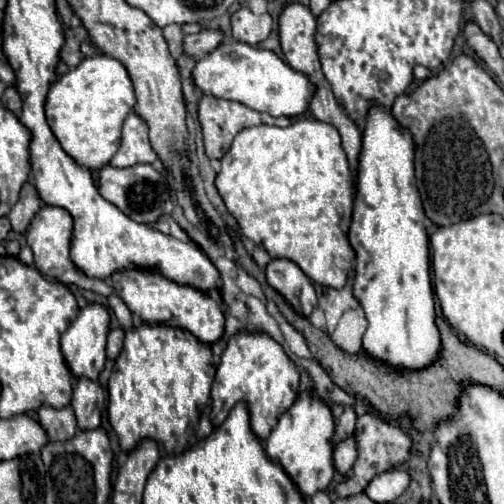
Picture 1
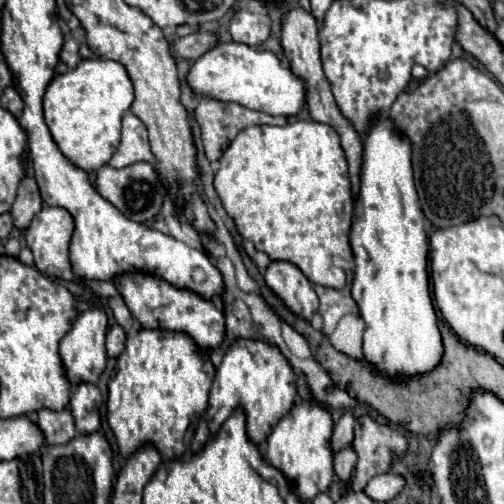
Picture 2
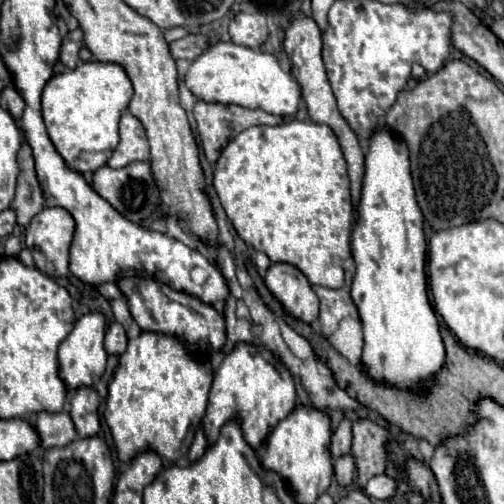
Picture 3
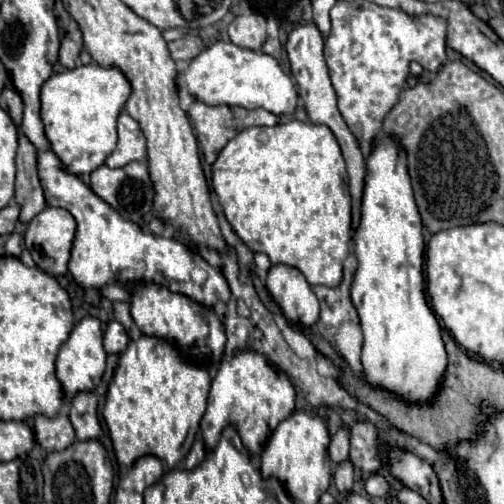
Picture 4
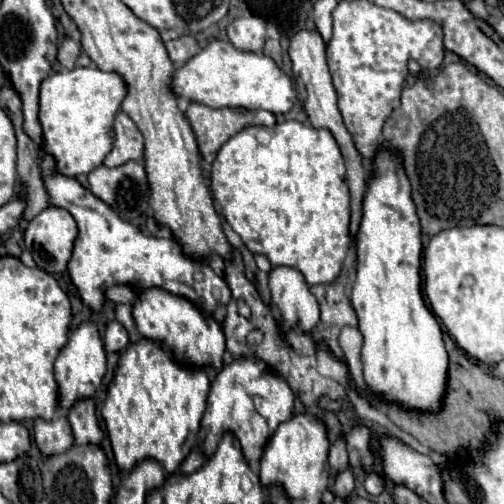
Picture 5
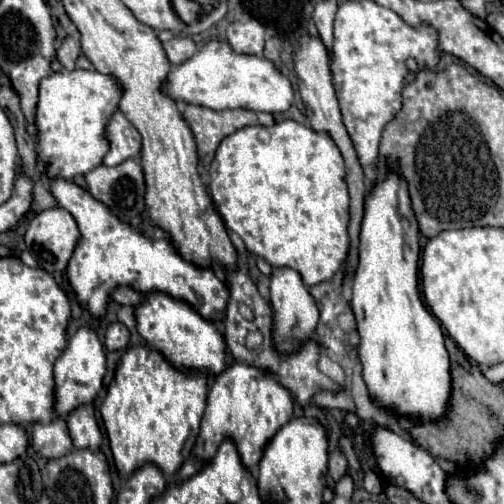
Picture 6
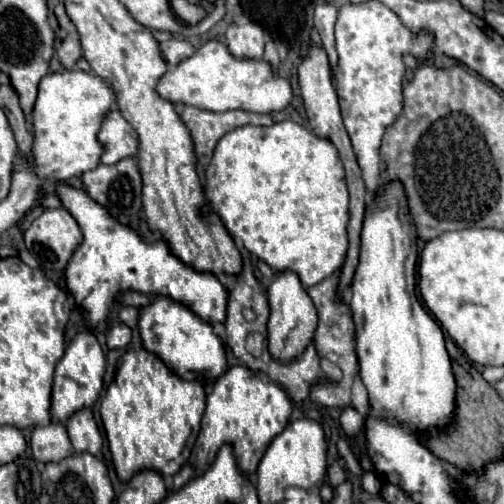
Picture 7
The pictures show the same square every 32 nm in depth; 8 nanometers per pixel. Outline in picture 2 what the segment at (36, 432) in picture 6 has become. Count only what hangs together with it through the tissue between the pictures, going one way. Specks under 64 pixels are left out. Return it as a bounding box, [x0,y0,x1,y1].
[38,408,76,444]

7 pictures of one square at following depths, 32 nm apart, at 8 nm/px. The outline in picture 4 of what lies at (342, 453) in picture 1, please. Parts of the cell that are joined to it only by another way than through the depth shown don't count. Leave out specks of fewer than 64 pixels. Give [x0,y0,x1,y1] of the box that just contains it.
[334,458,354,492]

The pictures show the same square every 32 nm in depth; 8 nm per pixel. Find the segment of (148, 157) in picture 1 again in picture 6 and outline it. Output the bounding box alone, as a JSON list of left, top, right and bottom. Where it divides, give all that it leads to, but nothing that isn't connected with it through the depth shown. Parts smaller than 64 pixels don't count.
[104,110,142,166]

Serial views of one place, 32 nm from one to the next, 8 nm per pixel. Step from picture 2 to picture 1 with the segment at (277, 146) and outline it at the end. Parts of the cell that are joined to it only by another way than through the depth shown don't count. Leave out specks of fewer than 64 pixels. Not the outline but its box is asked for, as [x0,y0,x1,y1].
[216,118,356,288]

